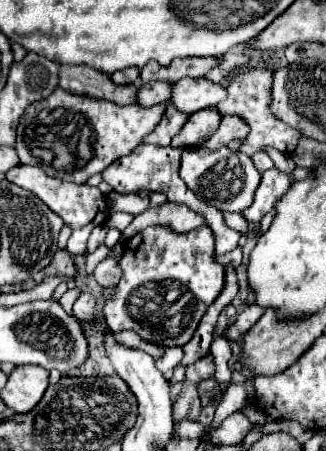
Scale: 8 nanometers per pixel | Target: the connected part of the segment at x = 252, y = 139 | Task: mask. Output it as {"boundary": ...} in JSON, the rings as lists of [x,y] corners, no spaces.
{"boundary":[[[259,68],[245,70],[243,74],[233,76],[231,84],[227,86],[229,96],[221,104],[217,104],[217,108],[223,116],[237,114],[249,124],[251,132],[245,138],[239,151],[247,156],[253,156],[257,150],[261,150],[265,146],[277,148],[283,154],[291,154],[301,138],[301,134],[297,130],[289,128],[285,122],[279,122],[279,118],[275,118],[275,114],[271,114],[271,82],[273,82],[273,74],[269,70],[259,70]]]}

